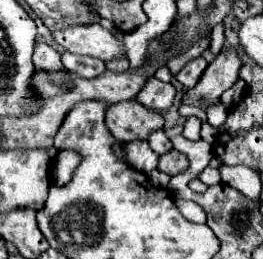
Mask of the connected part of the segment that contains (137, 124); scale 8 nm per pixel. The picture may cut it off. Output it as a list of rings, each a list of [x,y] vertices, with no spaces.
[[[136,99],[110,105],[106,111],[106,127],[122,143],[138,137],[146,139],[150,131],[162,125],[164,125],[162,115],[144,107]]]

